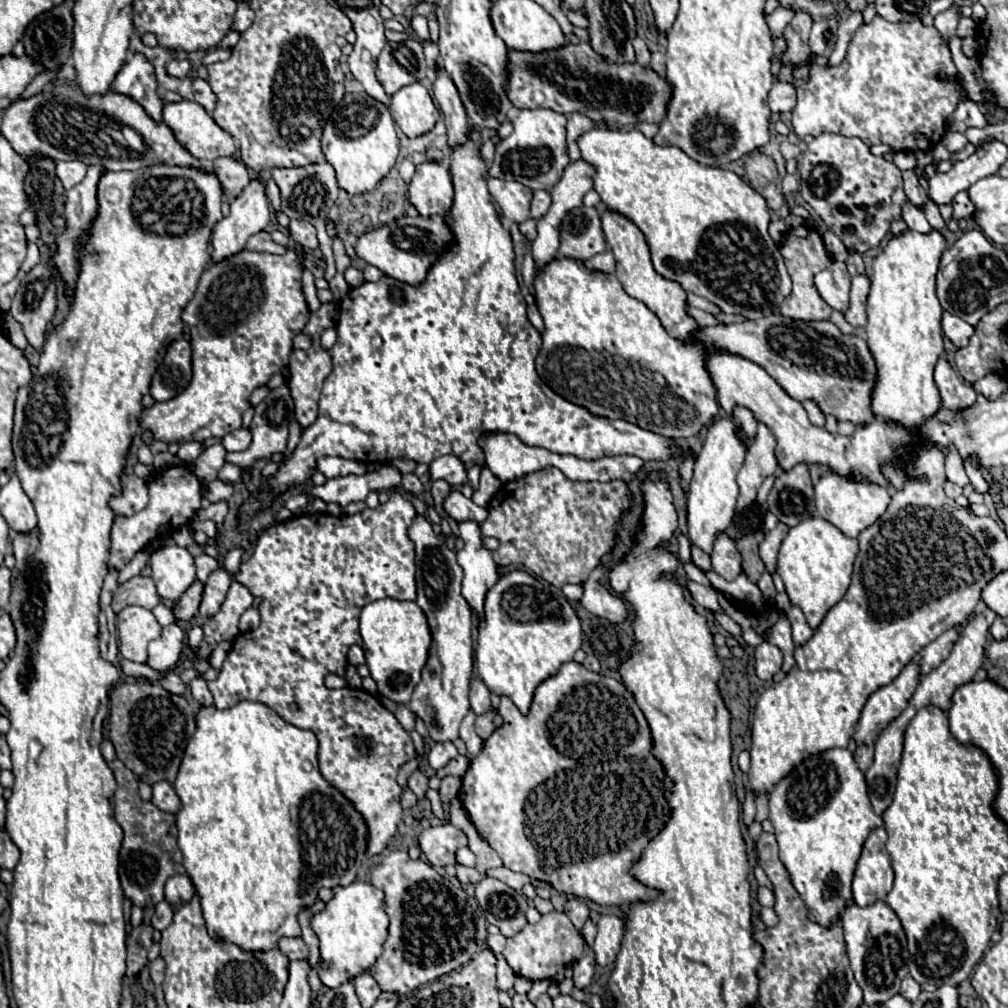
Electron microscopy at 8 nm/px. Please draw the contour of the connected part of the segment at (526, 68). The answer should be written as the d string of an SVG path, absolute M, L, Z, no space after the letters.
M587 42L573 46L565 44L559 50L549 50L549 52L509 52L509 98L513 106L517 108L539 108L545 106L549 110L561 112L561 114L571 114L571 112L581 112L589 116L593 122L609 122L615 128L625 128L631 124L637 124L639 120L645 122L661 122L665 118L665 104L669 102L669 82L665 78L659 78L651 68L643 68L641 64L605 64L591 48Z

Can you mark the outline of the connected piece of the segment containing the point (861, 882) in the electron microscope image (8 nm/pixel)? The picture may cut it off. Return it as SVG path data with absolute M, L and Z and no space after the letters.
M875 828L863 846L853 880L853 898L859 906L869 906L883 900L893 888L893 868L885 842L885 828Z

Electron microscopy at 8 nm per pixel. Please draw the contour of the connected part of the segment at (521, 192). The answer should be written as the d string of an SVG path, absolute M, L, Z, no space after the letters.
M489 178L487 188L497 202L501 214L513 222L525 222L529 218L529 204L533 198L533 190L525 188L519 182Z

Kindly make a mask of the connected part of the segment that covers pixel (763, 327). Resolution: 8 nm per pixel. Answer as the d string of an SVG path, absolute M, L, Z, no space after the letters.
M557 258L553 260L553 264L549 264L549 268L545 268L545 272L537 272L535 276L535 300L537 300L537 308L543 316L543 322L545 322L545 332L543 332L543 344L541 344L541 350L537 354L537 374L541 376L541 380L559 396L563 396L565 400L577 404L577 406L583 406L587 408L593 416L601 416L601 418L621 418L621 420L627 420L631 424L637 424L639 428L643 430L651 430L655 434L663 434L667 438L689 438L689 436L697 436L701 432L703 426L707 426L719 412L719 406L717 406L717 390L715 390L715 384L709 376L709 370L707 370L707 356L711 352L729 352L729 354L737 354L741 358L747 358L759 366L763 366L777 382L779 386L795 400L799 402L805 402L805 400L815 400L817 406L823 410L823 414L831 414L835 416L839 422L851 422L855 426L865 426L869 422L875 420L875 414L871 412L871 394L873 394L873 386L877 382L877 366L875 366L875 360L869 352L869 346L863 338L859 336L851 336L851 334L843 334L833 322L829 320L821 320L821 322L801 322L801 320L793 320L793 318L785 318L785 316L765 316L765 318L759 318L759 320L745 320L745 322L739 322L739 324L717 324L717 326L699 326L695 330L695 334L689 336L689 340L679 340L679 338L673 338L665 328L663 324L659 322L659 318L639 300L631 298L621 282L617 280L615 274L603 274L603 272L593 272L589 268L585 268L585 264L581 260L569 260L569 258Z

